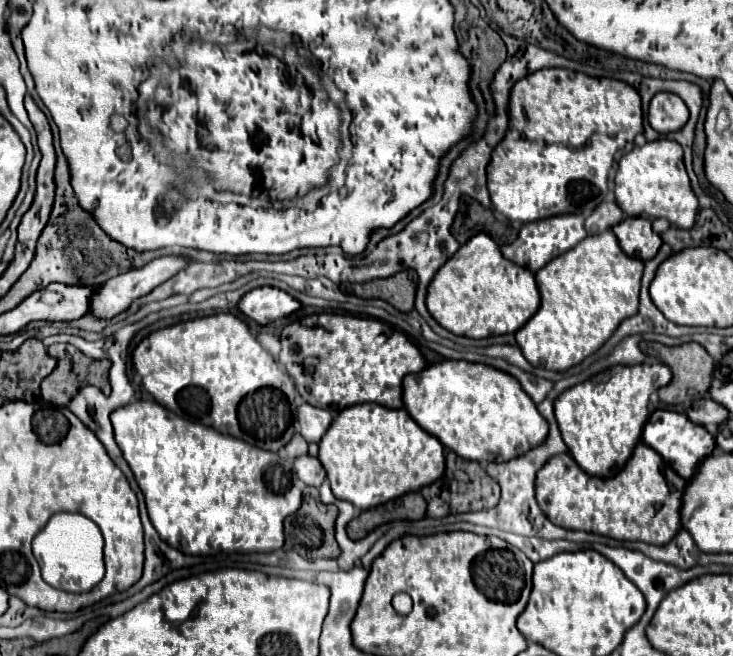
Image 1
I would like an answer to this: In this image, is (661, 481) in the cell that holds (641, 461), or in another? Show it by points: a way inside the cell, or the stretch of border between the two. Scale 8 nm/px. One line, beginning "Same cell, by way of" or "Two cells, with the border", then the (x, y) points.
Same cell, by way of (650, 474)

